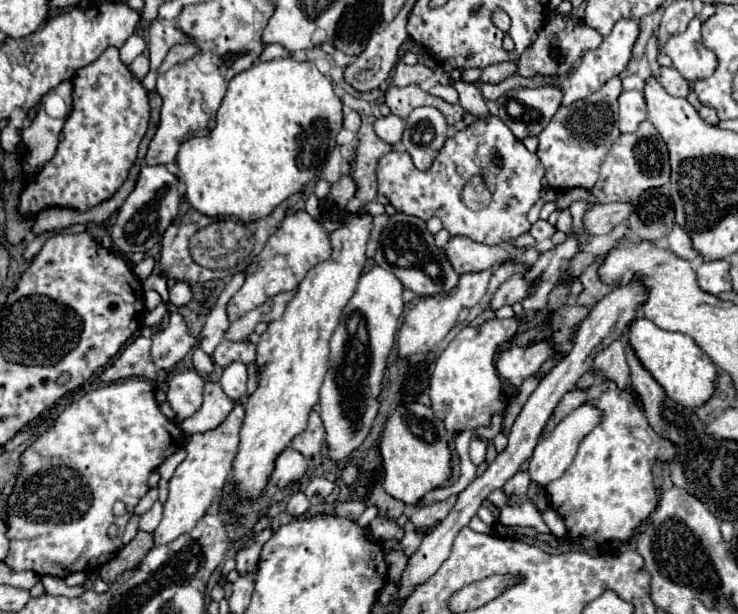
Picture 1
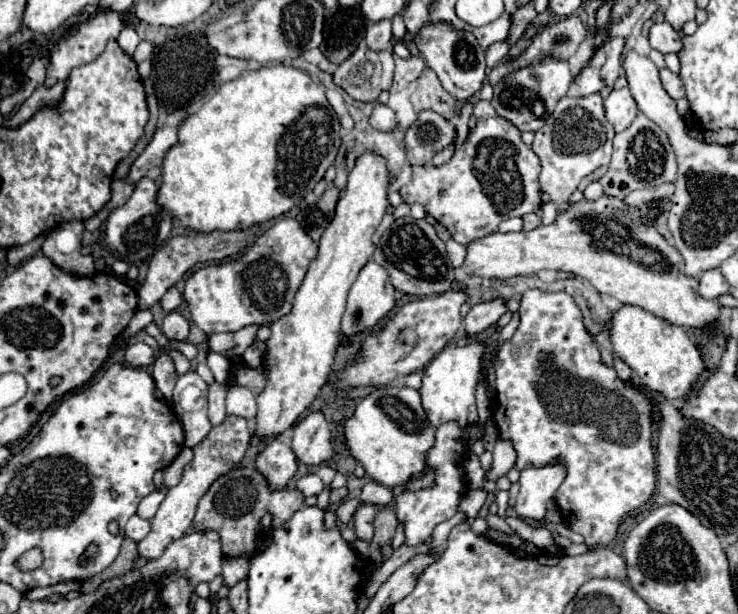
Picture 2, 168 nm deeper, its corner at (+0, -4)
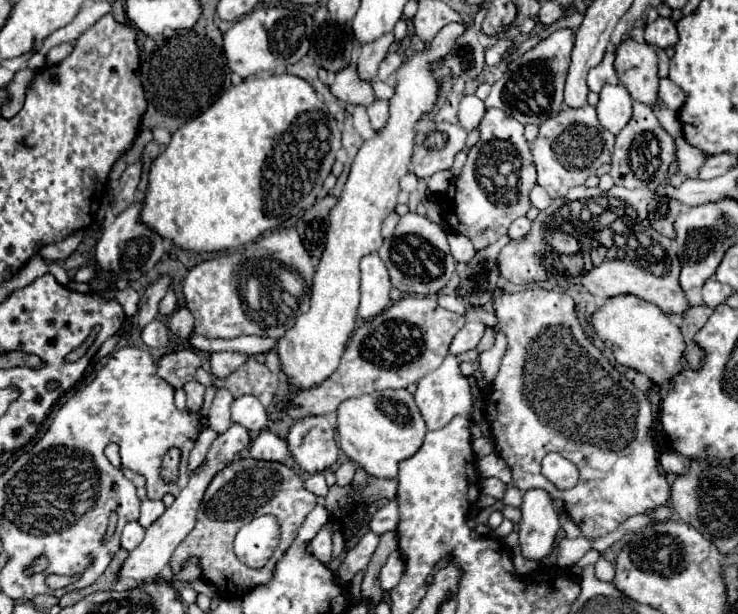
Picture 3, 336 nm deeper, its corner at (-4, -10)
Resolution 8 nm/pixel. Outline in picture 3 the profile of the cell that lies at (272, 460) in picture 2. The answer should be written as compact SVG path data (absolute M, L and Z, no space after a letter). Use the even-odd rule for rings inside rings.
M263 430L255 440L251 440L249 454L251 454L251 458L275 460L275 462L287 462L287 458L289 458L285 440L281 440L279 436L275 436L269 430Z

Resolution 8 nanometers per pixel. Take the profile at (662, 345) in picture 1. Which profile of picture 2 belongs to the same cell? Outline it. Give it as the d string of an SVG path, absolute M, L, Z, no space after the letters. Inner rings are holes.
M623 306L611 318L611 344L615 354L631 366L641 382L667 400L683 400L689 396L693 386L697 384L703 368L703 358L699 346L693 342L691 334L681 328L667 324L645 312L643 308Z

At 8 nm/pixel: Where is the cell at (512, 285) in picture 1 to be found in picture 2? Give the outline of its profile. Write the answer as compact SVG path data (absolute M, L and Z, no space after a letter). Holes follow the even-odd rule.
M501 296L473 306L471 312L465 316L465 330L467 330L467 334L473 336L473 334L483 332L487 326L495 324L505 312L507 312L507 300L501 298Z

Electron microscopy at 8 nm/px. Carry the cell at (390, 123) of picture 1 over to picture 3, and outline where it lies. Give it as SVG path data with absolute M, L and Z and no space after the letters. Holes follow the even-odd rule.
M375 100L373 104L367 106L367 114L371 118L371 126L373 130L381 130L387 122L387 114L389 114L389 102L387 100Z

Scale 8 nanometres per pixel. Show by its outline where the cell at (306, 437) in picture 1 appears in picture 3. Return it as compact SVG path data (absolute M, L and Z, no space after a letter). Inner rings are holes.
M307 416L291 426L287 446L295 462L307 472L323 472L335 464L339 448L335 430L325 416Z

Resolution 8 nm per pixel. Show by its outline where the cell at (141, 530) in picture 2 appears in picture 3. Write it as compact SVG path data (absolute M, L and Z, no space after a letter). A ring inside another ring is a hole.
M129 522L129 524L125 524L123 534L121 534L121 548L125 548L127 552L135 550L135 548L141 544L143 536L145 536L145 528L143 528L139 522Z

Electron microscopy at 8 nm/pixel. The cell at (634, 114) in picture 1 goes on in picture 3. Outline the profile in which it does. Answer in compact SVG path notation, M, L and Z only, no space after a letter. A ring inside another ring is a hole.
M623 84L603 86L595 106L601 126L611 134L619 134L619 130L631 120L631 102L633 100Z

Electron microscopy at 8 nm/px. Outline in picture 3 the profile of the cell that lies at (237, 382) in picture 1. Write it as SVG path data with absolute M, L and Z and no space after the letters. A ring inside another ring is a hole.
M241 396L231 406L231 420L249 432L261 432L267 424L267 410L255 396Z

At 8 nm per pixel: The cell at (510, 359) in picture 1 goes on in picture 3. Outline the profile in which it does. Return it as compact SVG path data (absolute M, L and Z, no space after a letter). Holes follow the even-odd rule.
M535 288L495 298L493 310L497 324L495 328L485 330L476 349L479 353L491 349L497 332L505 332L509 340L499 372L491 382L485 418L491 426L499 456L511 468L513 486L517 486L521 492L541 488L551 498L563 500L565 510L579 524L583 536L591 540L617 530L625 518L649 512L665 504L669 500L671 486L665 474L661 474L657 468L657 452L649 434L653 424L651 404L647 396L637 390L621 372L617 372L615 366L609 364L607 356L597 350L585 336L575 314L573 298L563 292ZM547 452L561 452L565 458L571 458L579 466L581 480L575 488L555 490L555 486L543 478L539 462Z

